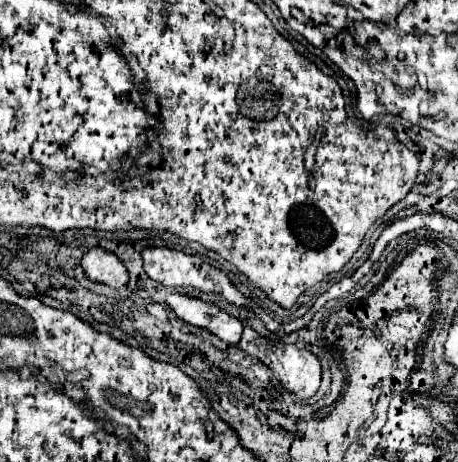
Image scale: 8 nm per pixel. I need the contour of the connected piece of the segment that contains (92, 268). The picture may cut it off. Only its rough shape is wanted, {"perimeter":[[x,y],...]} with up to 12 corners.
{"perimeter":[[104,248],[82,256],[86,278],[120,290],[128,272]]}

